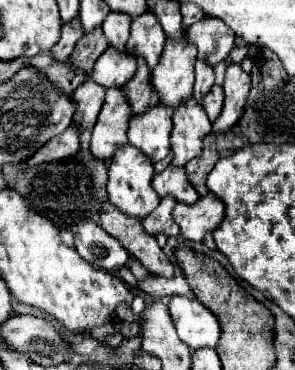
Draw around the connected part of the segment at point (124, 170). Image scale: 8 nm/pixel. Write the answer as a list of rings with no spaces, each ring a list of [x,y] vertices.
[[[125,143],[123,147],[117,145],[117,151],[115,151],[115,155],[111,157],[111,163],[109,163],[109,179],[107,179],[109,201],[117,209],[127,213],[129,217],[137,217],[137,219],[147,217],[157,207],[157,203],[161,201],[161,197],[151,187],[153,173],[155,173],[153,163],[147,159],[147,155],[143,151],[139,151],[137,147],[133,147],[129,143]]]

